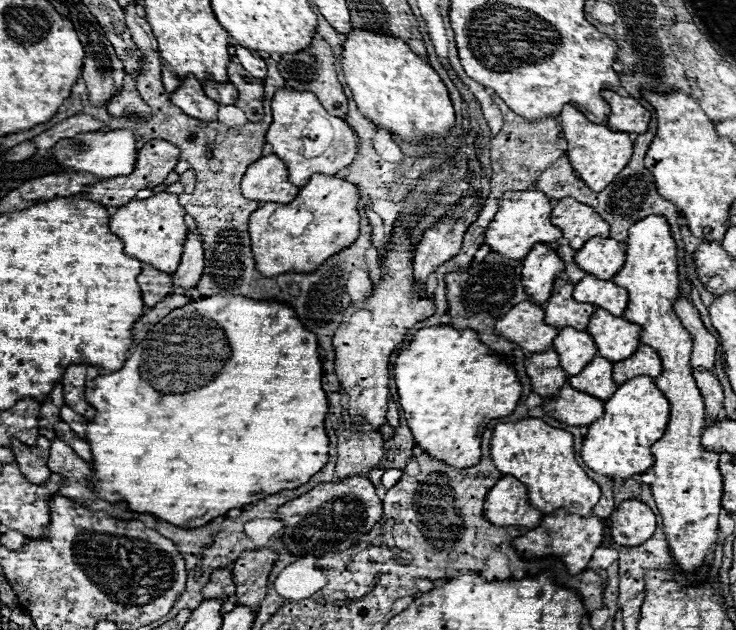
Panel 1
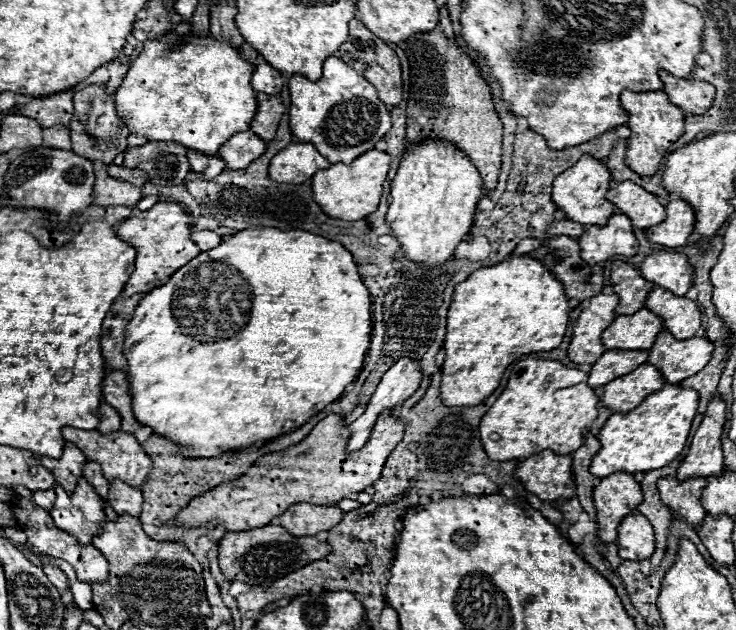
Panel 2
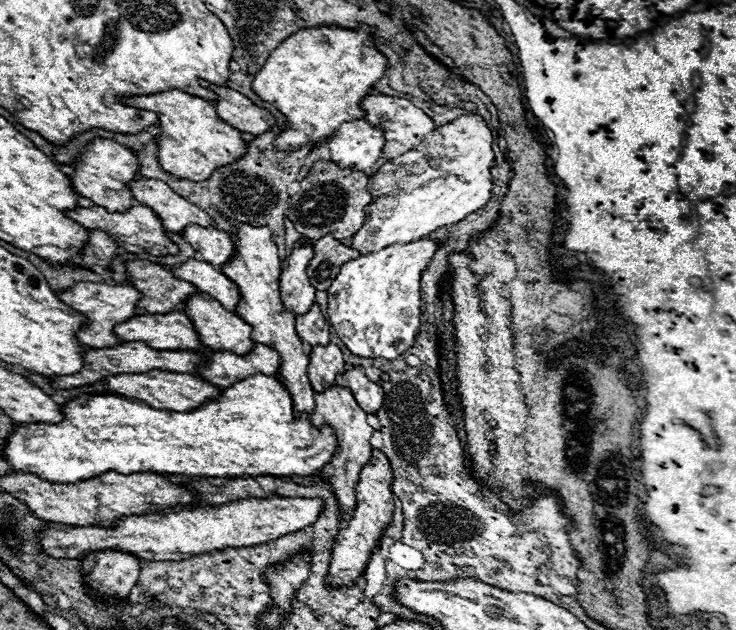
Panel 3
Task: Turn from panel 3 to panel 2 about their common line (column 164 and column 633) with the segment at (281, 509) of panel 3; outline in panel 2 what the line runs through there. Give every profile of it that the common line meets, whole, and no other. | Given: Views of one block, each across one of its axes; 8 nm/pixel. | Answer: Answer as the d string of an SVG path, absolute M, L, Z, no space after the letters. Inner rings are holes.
M628 514L618 526L618 554L624 560L644 560L654 552L654 530L646 516Z

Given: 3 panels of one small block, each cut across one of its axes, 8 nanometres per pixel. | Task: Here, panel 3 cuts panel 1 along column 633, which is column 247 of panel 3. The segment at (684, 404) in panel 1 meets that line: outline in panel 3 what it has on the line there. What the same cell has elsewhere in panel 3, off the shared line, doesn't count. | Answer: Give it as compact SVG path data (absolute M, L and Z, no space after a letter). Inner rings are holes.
M238 226L238 234L234 236L236 240L236 256L222 266L222 272L238 284L242 292L242 300L236 308L236 314L252 326L252 340L258 344L268 344L274 350L280 352L282 366L280 372L276 374L278 380L290 390L292 400L294 400L294 412L312 412L316 402L314 402L314 390L308 380L308 364L310 364L310 354L304 348L304 342L296 334L296 316L294 312L288 312L280 300L280 274L282 274L282 260L278 256L278 248L272 240L272 234L264 226Z

